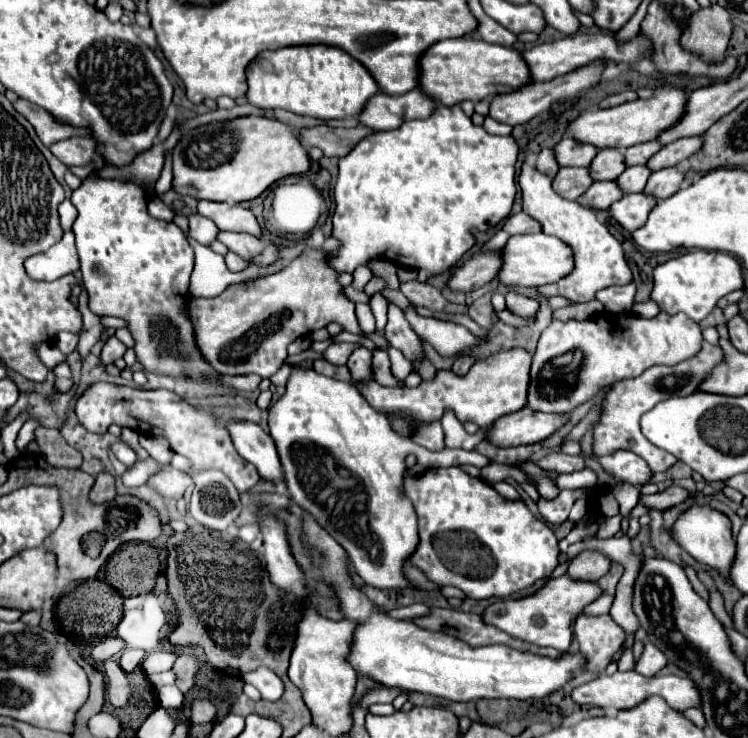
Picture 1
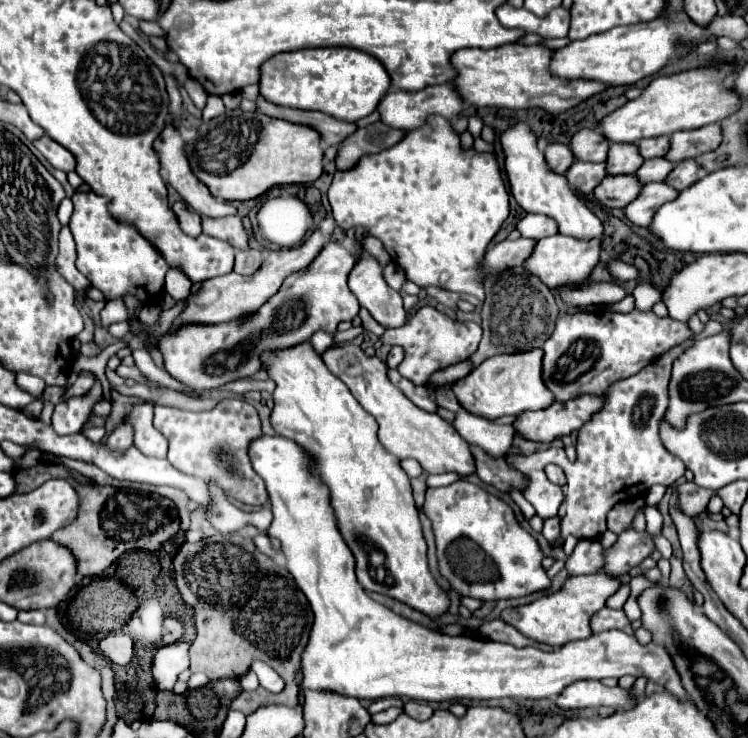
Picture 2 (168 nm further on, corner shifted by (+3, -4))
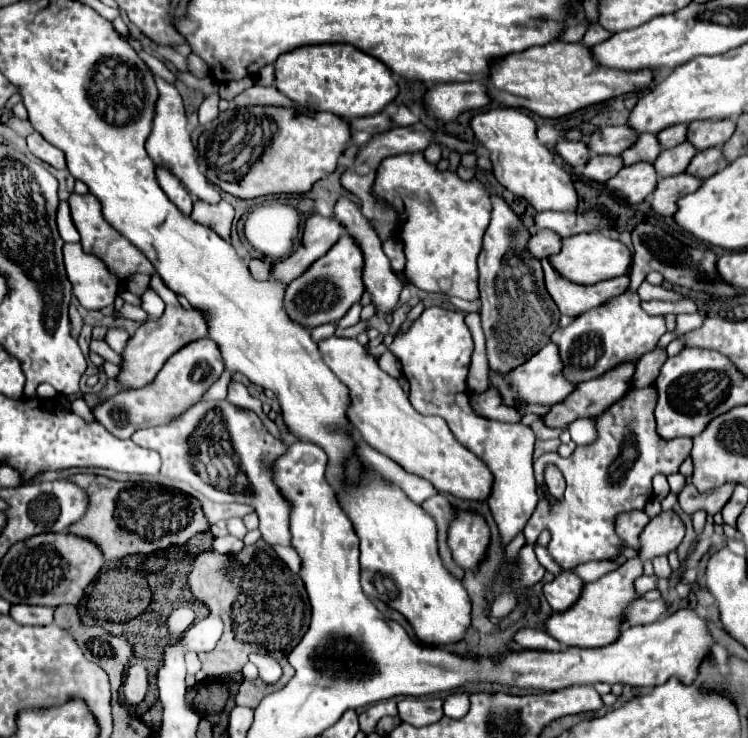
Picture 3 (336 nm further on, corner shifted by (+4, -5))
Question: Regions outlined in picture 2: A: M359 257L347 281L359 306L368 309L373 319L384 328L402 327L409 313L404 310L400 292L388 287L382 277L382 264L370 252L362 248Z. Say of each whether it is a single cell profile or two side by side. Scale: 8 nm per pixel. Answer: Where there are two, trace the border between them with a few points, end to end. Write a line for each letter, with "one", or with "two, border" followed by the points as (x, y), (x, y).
A: one

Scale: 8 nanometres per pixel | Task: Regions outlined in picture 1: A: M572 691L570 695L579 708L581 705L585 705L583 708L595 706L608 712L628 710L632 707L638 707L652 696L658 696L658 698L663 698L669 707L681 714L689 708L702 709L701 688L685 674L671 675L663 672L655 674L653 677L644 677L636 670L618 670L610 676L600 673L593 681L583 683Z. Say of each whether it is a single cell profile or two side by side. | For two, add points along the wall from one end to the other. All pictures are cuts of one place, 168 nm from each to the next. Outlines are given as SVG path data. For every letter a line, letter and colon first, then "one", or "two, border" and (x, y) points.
A: one

